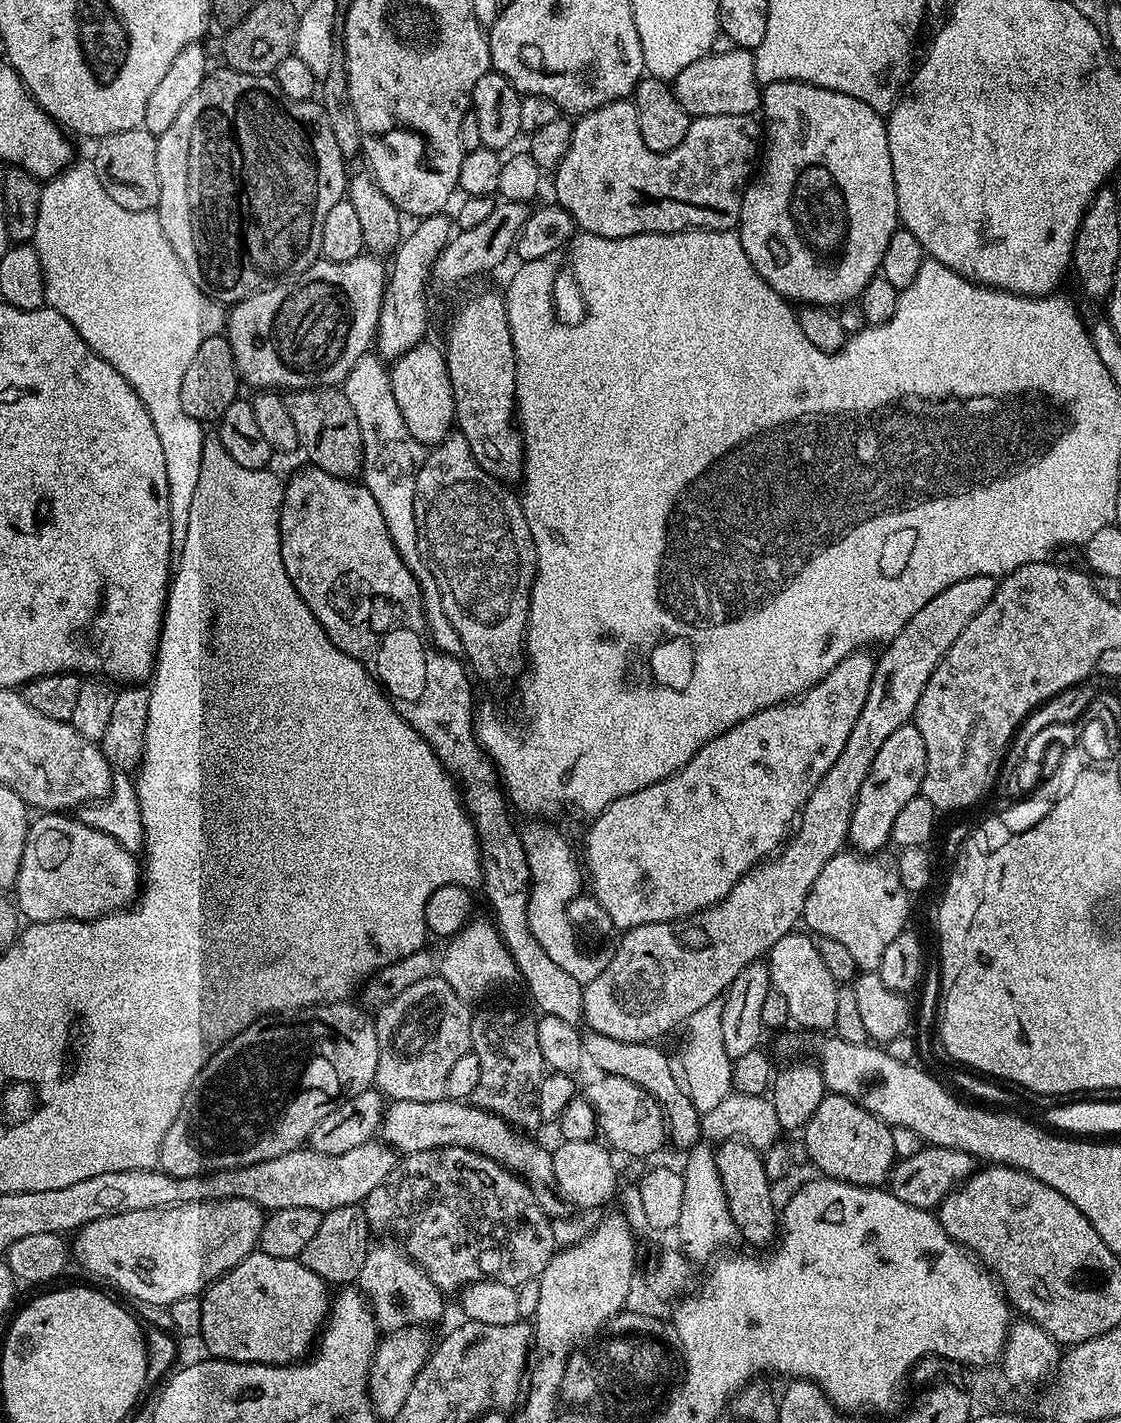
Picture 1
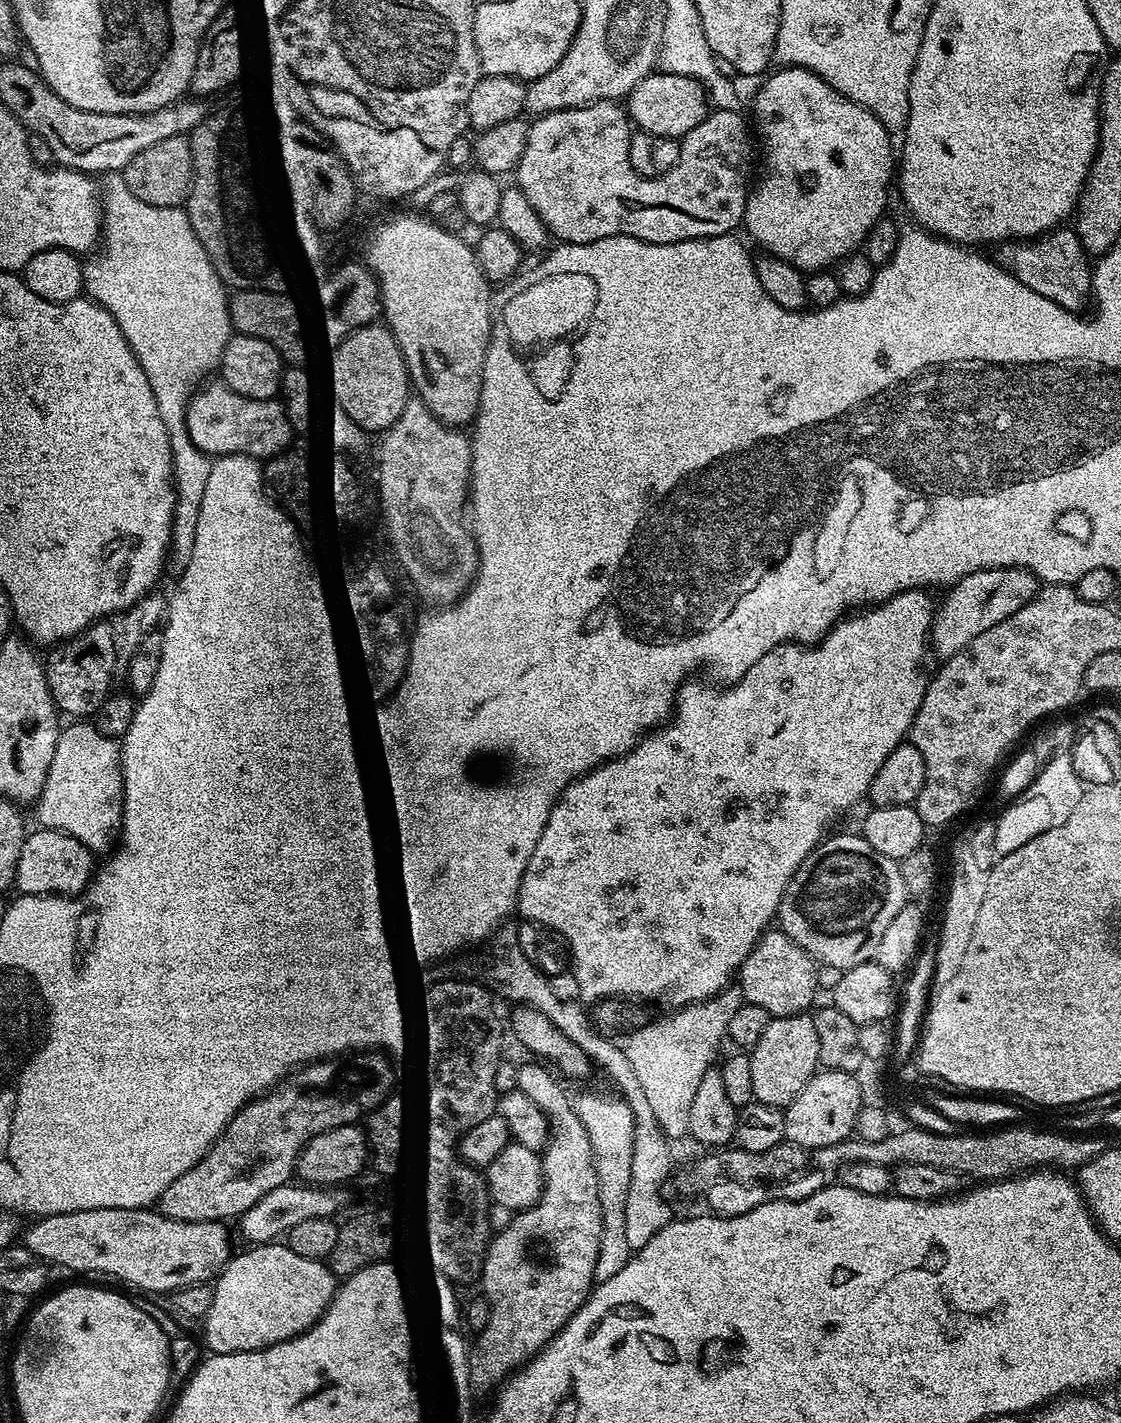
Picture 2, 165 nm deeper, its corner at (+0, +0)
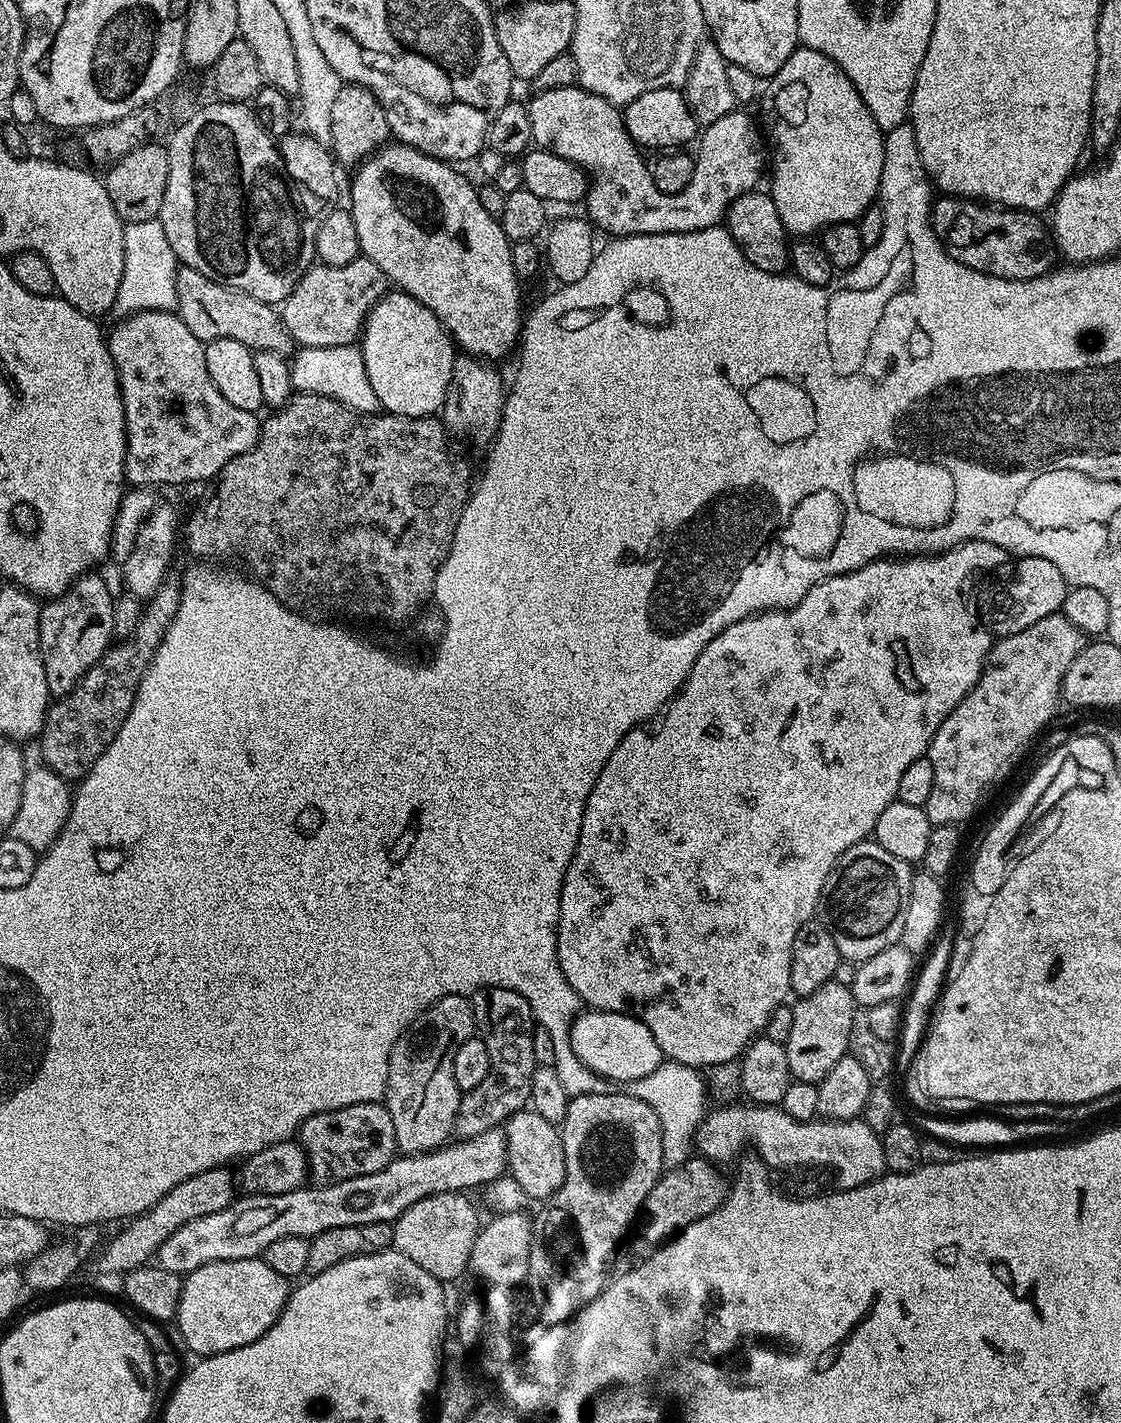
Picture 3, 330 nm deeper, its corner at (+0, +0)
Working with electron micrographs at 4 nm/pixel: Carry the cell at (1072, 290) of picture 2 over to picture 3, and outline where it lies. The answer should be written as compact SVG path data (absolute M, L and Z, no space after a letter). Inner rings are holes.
M940 194L932 201L930 215L934 234L943 243L944 249L958 262L970 266L970 270L978 270L987 276L1006 278L1007 280L1029 280L1047 276L1049 272L1053 271L1055 264L1052 263L1058 260L1049 225L1045 221L1043 224L1037 213L1025 212L1022 208L985 206L975 200Z

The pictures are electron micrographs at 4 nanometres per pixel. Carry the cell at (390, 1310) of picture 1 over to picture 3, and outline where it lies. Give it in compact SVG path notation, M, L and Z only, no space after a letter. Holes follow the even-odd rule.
M447 996L418 1014L418 1018L414 1018L412 1025L398 1038L396 1050L390 1054L383 1103L394 1122L394 1138L401 1153L432 1152L449 1143L462 1095L452 1077L454 1050L458 1050L458 1046L462 1046L462 1042L466 1042L475 1032L476 1019L472 1013L471 999L468 996Z

